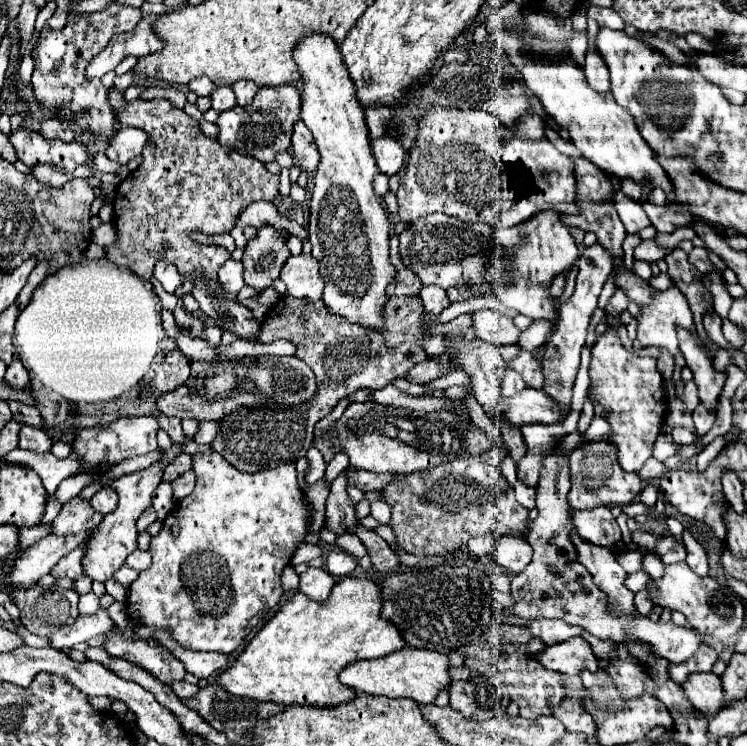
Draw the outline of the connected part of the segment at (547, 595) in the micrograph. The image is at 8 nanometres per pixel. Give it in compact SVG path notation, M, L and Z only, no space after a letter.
M562 438L556 440L554 448L542 458L542 468L540 468L540 480L536 486L536 508L538 508L538 518L530 524L530 532L526 536L526 540L532 544L534 548L534 558L532 562L526 566L524 572L516 574L512 578L512 598L514 598L514 610L512 616L514 618L524 618L524 620L532 620L532 618L562 618L568 624L580 626L586 632L590 632L592 636L600 638L600 640L608 640L614 644L646 644L650 648L650 652L654 652L654 656L664 656L668 662L686 662L696 650L698 650L698 634L686 626L676 626L672 620L670 622L652 622L648 616L642 616L638 612L628 614L628 616L614 616L612 612L608 612L608 600L606 594L592 582L590 572L578 562L576 556L576 548L574 542L570 540L570 504L568 504L568 492L570 492L570 452L564 452L560 446Z

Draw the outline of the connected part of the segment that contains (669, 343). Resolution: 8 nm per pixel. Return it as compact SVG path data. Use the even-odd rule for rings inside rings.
M670 286L668 290L654 292L654 300L648 306L640 308L638 320L638 340L642 346L658 344L670 354L678 350L676 328L686 328L696 336L696 326L692 320L692 310L688 308L686 296L676 288Z

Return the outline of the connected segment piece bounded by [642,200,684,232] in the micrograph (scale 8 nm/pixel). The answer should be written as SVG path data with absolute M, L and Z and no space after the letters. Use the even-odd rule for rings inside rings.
M646 200L642 202L642 208L658 232L674 232L674 228L682 226L682 212L668 212L666 206L654 206Z

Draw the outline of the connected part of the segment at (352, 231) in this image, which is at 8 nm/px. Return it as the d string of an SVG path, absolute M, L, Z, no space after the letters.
M326 34L304 36L298 40L292 56L298 66L298 72L302 74L302 82L304 82L300 118L312 132L314 142L320 152L320 164L316 168L314 190L312 190L312 200L310 200L308 238L312 242L312 256L320 262L320 274L326 280L322 300L332 312L346 316L350 322L356 322L362 326L372 326L372 328L382 328L384 304L388 300L386 286L390 282L394 282L396 270L388 260L390 220L372 188L372 180L378 174L378 166L372 156L372 148L370 148L370 140L368 140L364 108L360 106L360 102L356 98L354 82L350 80L348 68L342 60L338 44L332 40L332 36L326 36Z

